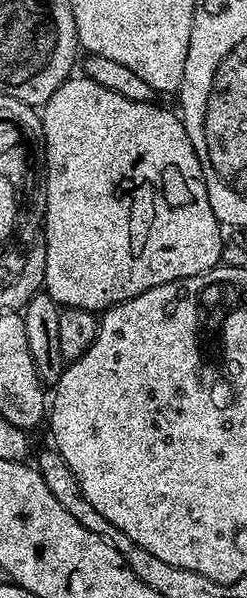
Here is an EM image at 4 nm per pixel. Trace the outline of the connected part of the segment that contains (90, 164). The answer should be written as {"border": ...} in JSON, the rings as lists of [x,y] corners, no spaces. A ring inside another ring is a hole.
{"border":[[[70,77],[63,85],[59,85],[59,89],[55,89],[55,93],[51,93],[45,106],[40,108],[39,114],[45,138],[43,148],[43,154],[45,154],[45,236],[43,236],[43,242],[47,249],[47,269],[43,291],[62,308],[78,307],[94,313],[104,313],[117,303],[127,301],[139,293],[147,293],[147,289],[155,289],[155,285],[167,285],[176,279],[202,275],[204,271],[209,271],[221,263],[223,227],[218,223],[209,204],[203,169],[191,145],[191,137],[187,137],[187,129],[176,110],[168,111],[167,108],[156,107],[155,104],[156,102],[153,101],[147,103],[131,101],[127,97],[119,97],[119,93],[111,89],[103,89],[103,85],[90,79]]]}

